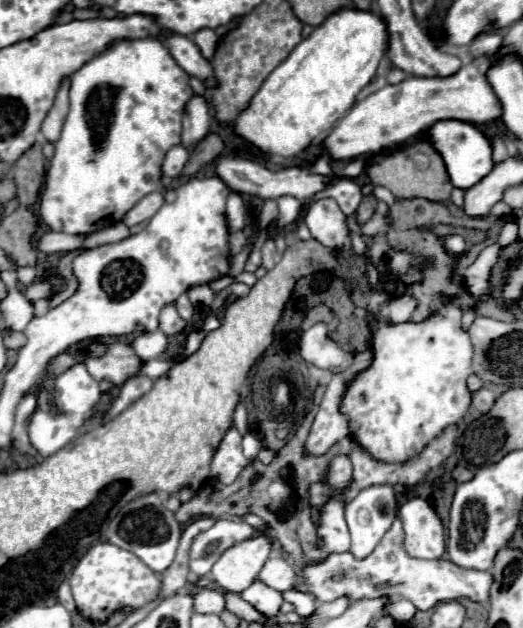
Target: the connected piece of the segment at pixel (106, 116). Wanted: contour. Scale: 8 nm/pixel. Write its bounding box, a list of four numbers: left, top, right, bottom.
[40,39,192,235]

